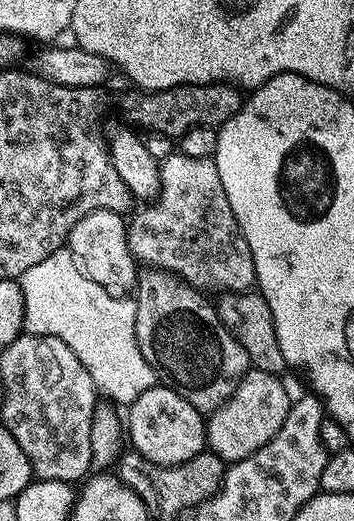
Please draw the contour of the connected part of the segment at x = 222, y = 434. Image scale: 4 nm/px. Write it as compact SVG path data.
M251 369L241 379L229 400L207 419L207 447L213 454L225 460L226 464L238 463L251 453L263 449L287 421L291 394L281 384L282 380L266 371Z

